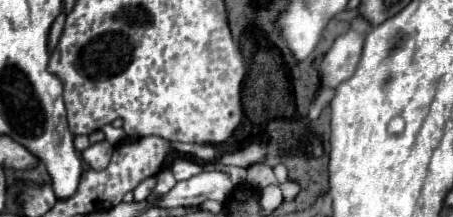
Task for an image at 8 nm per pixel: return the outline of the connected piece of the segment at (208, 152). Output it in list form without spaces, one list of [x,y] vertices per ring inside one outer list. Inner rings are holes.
[[[173,143],[173,147],[179,149],[179,151],[183,151],[183,153],[195,155],[197,159],[201,159],[205,163],[215,161],[215,149],[211,145],[183,145],[183,143]]]

